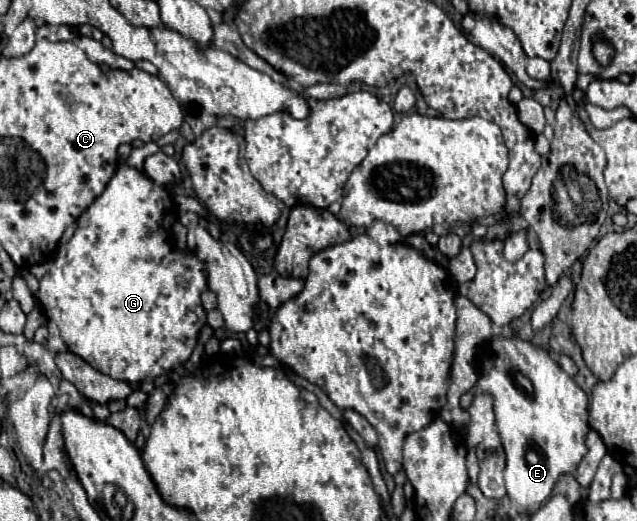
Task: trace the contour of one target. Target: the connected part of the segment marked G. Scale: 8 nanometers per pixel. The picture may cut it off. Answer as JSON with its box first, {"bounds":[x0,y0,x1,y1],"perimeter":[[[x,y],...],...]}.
{"bounds":[38,164,208,384],"perimeter":[[[122,164],[116,174],[112,176],[112,180],[108,182],[106,190],[100,194],[100,198],[96,198],[96,202],[92,202],[92,206],[88,206],[88,210],[80,216],[78,220],[78,230],[74,232],[74,236],[58,247],[58,255],[50,262],[50,270],[44,274],[44,278],[40,280],[40,292],[38,292],[38,302],[42,304],[42,310],[46,316],[50,316],[54,320],[54,324],[60,330],[62,340],[66,342],[68,350],[76,356],[80,356],[82,360],[86,360],[92,368],[112,376],[114,380],[122,380],[128,384],[142,384],[142,382],[152,382],[156,380],[162,372],[170,372],[172,368],[176,368],[178,364],[184,364],[192,350],[198,344],[198,336],[200,330],[206,326],[206,310],[202,306],[202,292],[208,290],[208,274],[204,268],[204,262],[194,256],[192,252],[186,250],[178,250],[167,242],[170,234],[164,225],[164,216],[166,216],[166,201],[172,201],[168,194],[160,184],[152,182],[144,172],[130,168],[126,164]]]}

